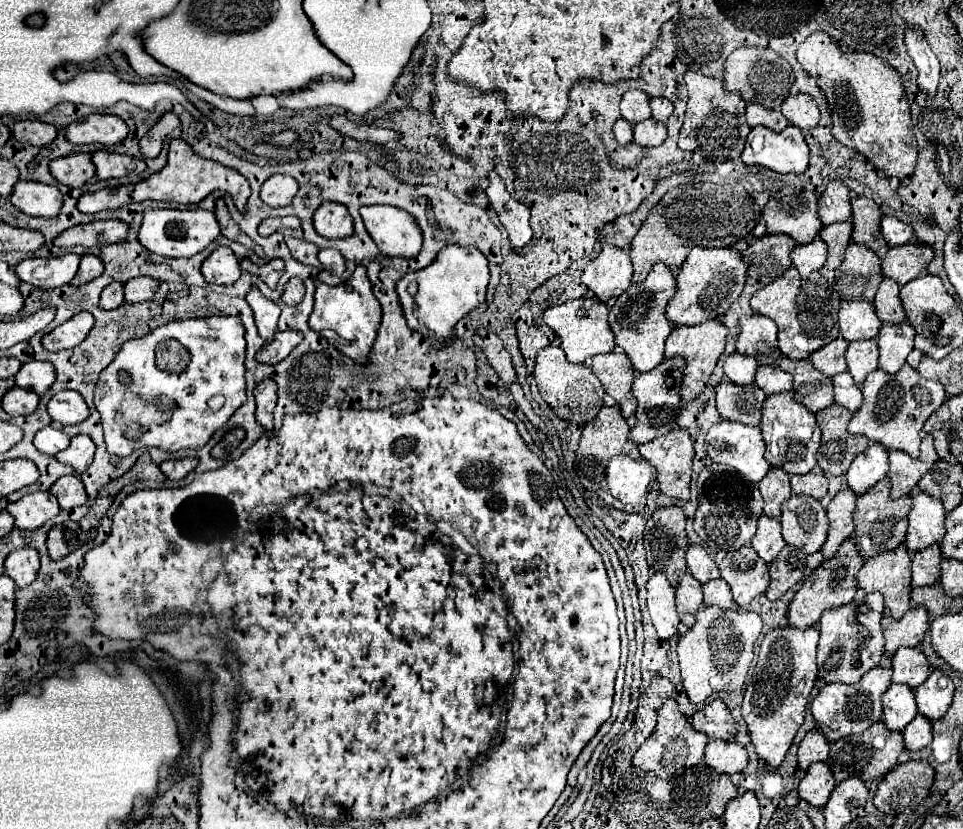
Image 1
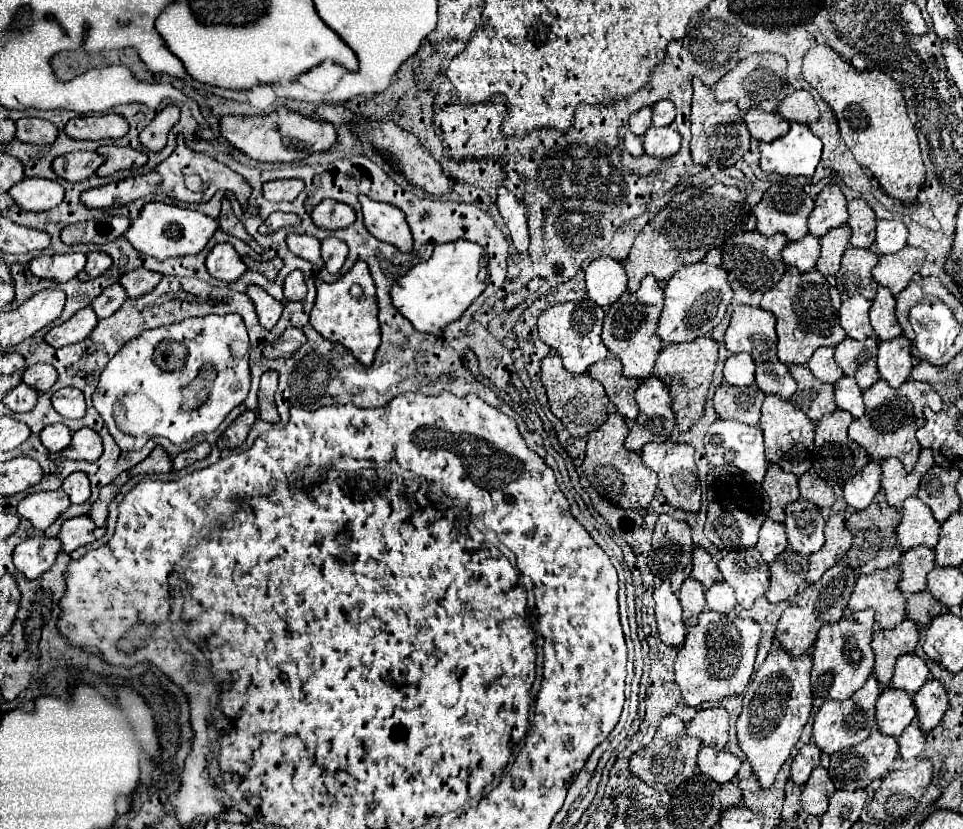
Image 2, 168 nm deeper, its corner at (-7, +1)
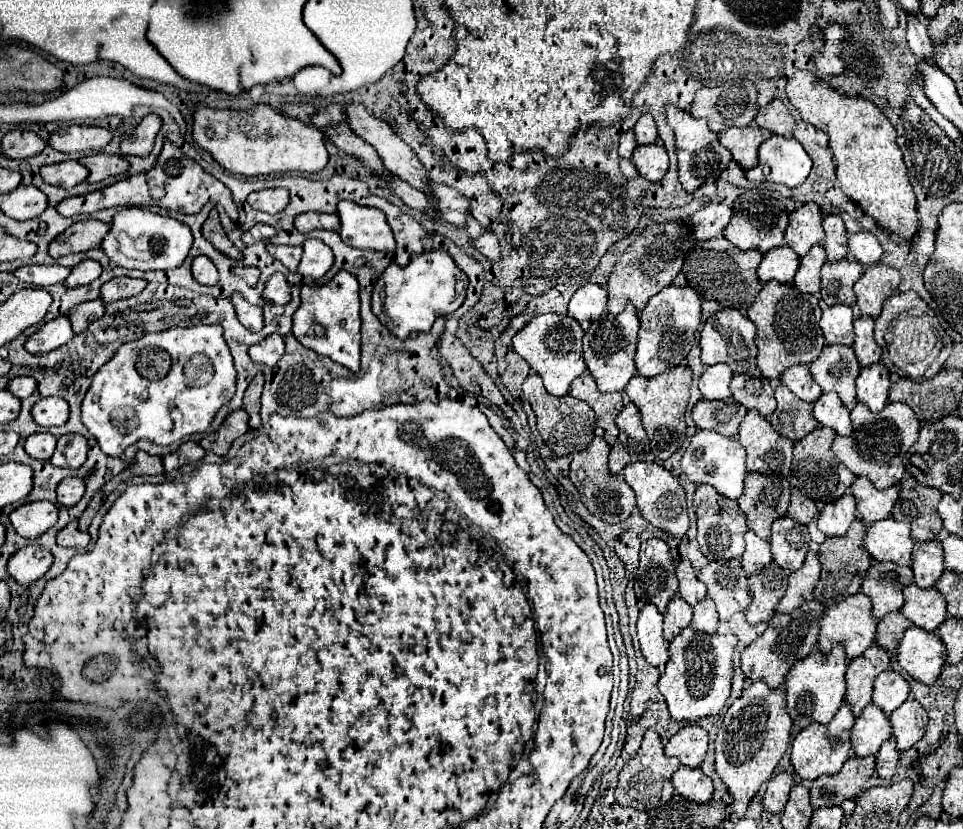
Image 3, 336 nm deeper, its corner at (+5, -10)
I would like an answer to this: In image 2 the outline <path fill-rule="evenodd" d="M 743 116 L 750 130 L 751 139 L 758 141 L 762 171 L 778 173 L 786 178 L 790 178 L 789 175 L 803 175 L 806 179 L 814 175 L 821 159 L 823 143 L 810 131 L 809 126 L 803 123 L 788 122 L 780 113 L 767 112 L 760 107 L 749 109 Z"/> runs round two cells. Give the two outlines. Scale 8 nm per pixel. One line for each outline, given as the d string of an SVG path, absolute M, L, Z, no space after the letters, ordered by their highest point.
M753 107L743 116L750 130L751 139L756 139L758 142L771 143L774 139L786 135L790 130L791 122L777 112L767 112L760 107Z
M791 122L786 135L771 143L758 142L760 167L762 171L789 175L803 175L811 178L821 159L823 143L809 126Z

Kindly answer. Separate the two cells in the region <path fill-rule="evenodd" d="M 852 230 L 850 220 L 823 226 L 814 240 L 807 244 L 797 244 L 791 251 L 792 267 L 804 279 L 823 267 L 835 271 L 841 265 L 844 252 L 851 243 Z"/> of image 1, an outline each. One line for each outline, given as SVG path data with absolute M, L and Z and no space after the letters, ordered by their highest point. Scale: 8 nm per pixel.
M852 221L833 223L823 226L819 231L819 238L827 244L827 261L824 267L835 271L841 265L844 252L851 243L851 233L853 230Z
M819 235L807 244L797 244L791 251L792 267L795 267L801 277L808 278L813 271L819 271L827 261L827 244Z

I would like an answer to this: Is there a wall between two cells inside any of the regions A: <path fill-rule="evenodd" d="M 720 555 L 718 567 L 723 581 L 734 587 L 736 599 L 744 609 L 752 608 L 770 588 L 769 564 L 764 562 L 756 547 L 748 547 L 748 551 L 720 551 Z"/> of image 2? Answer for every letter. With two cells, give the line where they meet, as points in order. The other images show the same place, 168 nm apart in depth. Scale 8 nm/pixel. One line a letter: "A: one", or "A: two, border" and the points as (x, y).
A: one

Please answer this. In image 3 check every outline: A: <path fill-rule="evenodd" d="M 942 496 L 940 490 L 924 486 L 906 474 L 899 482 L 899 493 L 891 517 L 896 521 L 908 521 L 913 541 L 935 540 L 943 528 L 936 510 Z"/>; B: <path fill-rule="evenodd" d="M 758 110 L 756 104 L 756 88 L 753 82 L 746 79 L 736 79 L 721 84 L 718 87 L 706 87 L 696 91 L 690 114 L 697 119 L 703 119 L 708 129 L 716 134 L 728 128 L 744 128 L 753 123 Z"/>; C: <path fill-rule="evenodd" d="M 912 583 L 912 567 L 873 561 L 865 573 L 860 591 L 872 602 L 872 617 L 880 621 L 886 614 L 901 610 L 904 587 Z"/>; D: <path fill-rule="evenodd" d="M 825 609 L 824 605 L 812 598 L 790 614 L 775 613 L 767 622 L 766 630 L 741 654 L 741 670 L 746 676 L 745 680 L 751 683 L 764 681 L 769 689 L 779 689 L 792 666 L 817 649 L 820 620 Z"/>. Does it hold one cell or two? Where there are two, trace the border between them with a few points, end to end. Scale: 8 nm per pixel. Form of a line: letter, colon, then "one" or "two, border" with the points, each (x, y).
A: one
B: one
C: one
D: one

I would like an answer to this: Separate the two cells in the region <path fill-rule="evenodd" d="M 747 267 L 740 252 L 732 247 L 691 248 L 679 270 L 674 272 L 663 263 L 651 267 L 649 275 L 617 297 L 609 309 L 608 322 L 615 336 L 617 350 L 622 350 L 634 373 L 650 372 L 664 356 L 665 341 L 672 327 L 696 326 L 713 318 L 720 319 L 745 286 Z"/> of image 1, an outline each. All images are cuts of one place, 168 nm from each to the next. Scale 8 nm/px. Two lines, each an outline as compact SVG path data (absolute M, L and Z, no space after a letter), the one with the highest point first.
M732 247L691 248L675 275L675 295L666 305L665 316L672 327L696 326L713 318L720 319L745 286L747 267L740 252Z
M663 263L655 264L645 280L631 283L629 288L617 297L615 303L608 307L609 327L615 336L617 350L622 350L627 355L636 374L650 372L666 360L665 341L671 334L672 325L665 316L665 310L666 305L675 295L674 273Z

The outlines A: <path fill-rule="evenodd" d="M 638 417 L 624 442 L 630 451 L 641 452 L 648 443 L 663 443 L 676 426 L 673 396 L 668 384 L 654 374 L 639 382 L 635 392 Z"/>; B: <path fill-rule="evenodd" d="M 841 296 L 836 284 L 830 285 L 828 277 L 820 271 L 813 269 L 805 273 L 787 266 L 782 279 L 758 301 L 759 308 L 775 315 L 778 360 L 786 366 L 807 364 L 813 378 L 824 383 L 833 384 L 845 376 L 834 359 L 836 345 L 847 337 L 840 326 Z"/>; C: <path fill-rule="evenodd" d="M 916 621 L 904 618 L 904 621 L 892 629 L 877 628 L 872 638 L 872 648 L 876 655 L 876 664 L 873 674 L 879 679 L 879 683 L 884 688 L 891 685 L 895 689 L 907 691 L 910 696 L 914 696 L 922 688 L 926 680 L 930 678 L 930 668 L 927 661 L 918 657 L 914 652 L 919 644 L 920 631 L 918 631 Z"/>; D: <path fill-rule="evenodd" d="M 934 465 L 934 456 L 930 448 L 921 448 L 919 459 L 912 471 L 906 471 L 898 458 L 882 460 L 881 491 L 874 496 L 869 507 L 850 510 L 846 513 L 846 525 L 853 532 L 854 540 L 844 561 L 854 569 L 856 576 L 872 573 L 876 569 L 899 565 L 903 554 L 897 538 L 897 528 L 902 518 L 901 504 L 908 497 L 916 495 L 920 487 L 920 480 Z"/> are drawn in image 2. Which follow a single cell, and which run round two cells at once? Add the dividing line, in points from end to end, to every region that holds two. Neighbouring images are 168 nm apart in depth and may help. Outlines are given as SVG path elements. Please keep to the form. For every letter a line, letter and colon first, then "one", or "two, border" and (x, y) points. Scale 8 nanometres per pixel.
A: one
B: two, border (834, 348), (832, 346), (820, 346), (811, 355), (807, 363)
C: two, border (913, 652), (902, 652), (895, 659), (890, 684)
D: two, border (882, 489), (885, 500), (900, 508)

